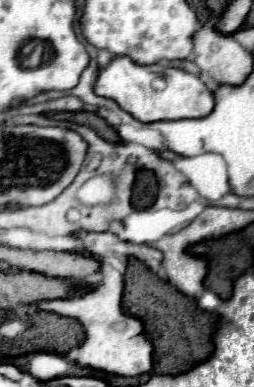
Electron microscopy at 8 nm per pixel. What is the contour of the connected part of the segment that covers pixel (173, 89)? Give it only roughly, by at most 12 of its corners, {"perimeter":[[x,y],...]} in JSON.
{"perimeter":[[112,57],[94,93],[142,123],[198,119],[214,95],[192,73]]}

